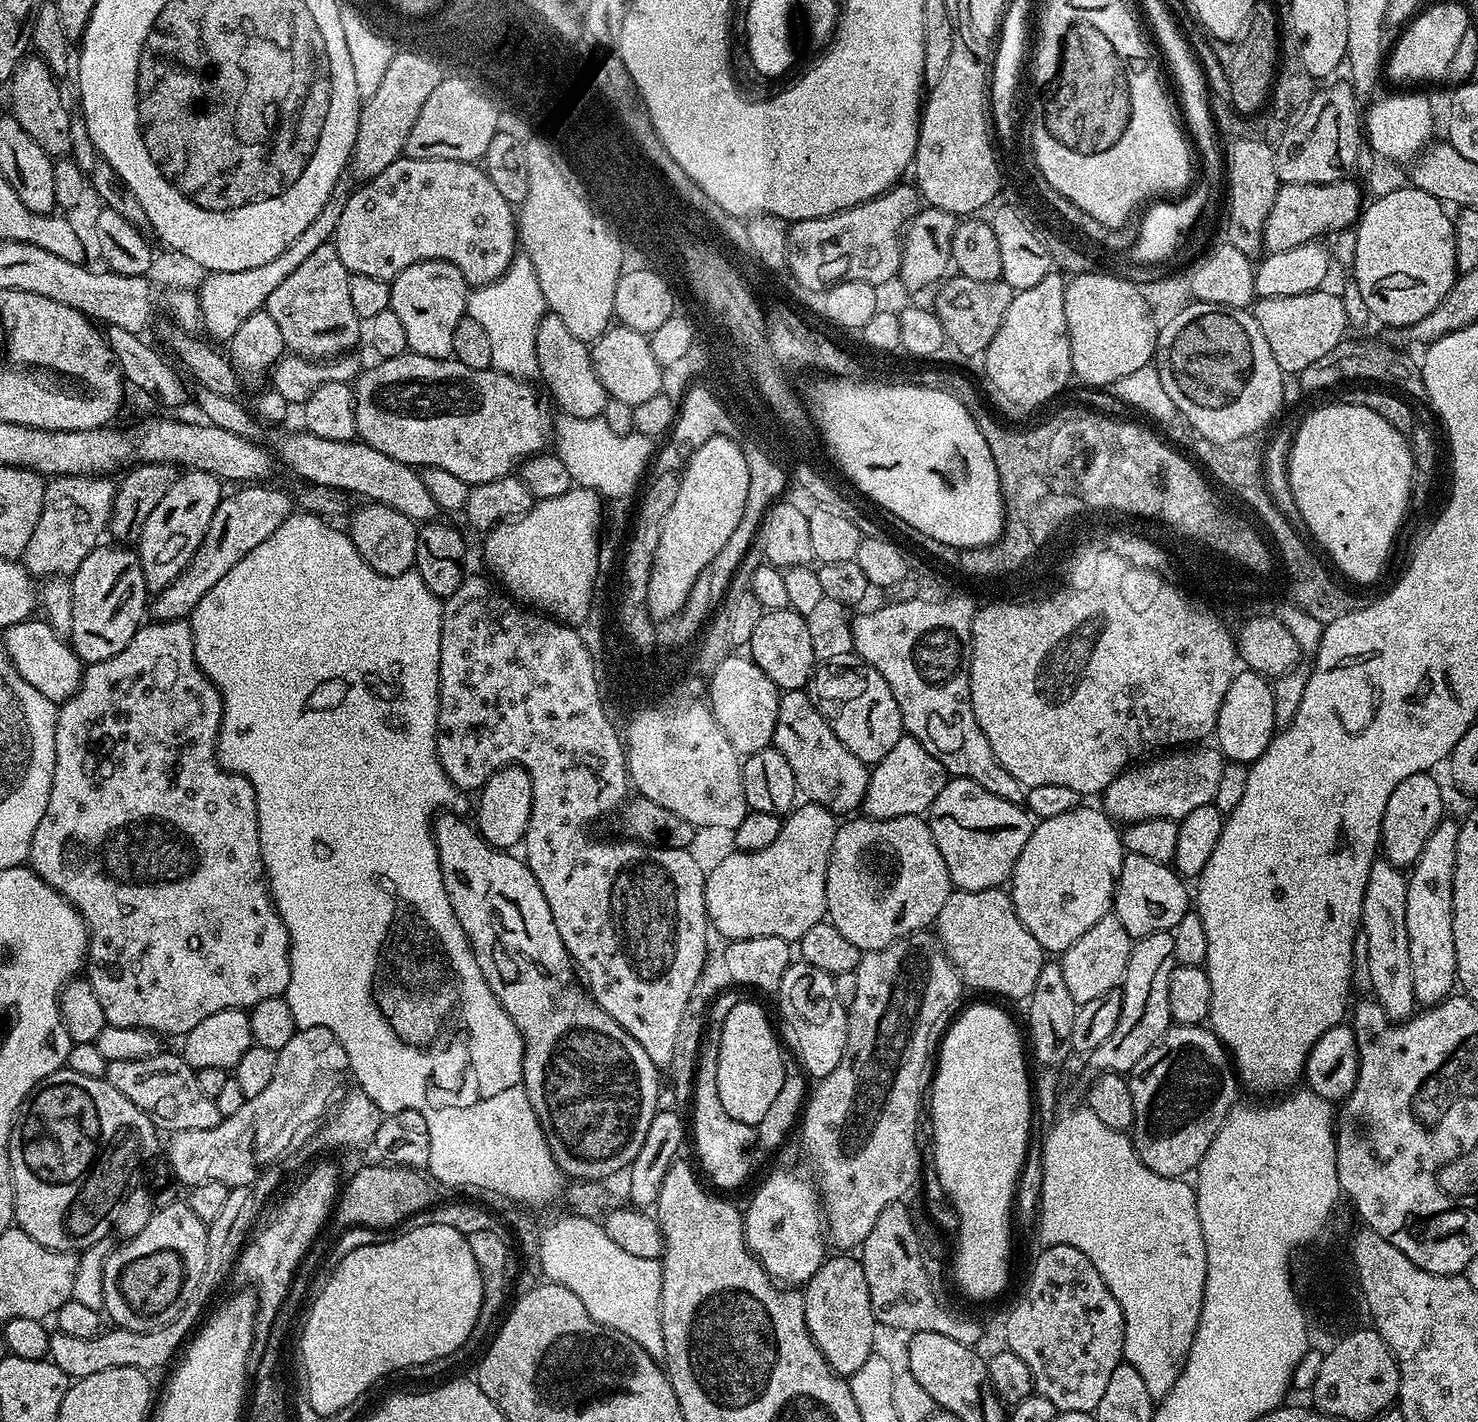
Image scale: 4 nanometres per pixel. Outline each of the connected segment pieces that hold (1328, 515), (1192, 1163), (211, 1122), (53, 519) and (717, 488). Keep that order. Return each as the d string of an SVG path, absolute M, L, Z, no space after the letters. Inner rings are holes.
M1337 402L1310 413L1301 422L1288 456L1288 488L1304 519L1303 527L1315 530L1320 540L1333 550L1336 560L1361 580L1375 577L1377 569L1386 568L1389 563L1388 551L1396 540L1404 511L1410 508L1413 475L1409 437L1390 426L1382 414L1374 414L1374 410L1361 404Z
M1173 1023L1159 1042L1146 1050L1126 1079L1134 1102L1130 1139L1140 1161L1159 1176L1184 1178L1195 1173L1206 1150L1210 1150L1210 1142L1214 1142L1214 1134L1218 1134L1228 1111L1238 1100L1238 1076L1224 1043L1213 1034L1211 1027Z
M161 1050L153 1056L134 1058L132 1061L108 1061L106 1079L110 1086L114 1086L114 1090L118 1090L124 1097L130 1098L147 1116L151 1116L161 1133L171 1134L182 1130L210 1130L221 1122L222 1118L218 1114L215 1099L202 1094L202 1090L198 1086L196 1069L185 1062L183 1055L176 1053L175 1056L168 1050Z
M107 475L94 476L53 476L44 486L44 505L38 518L38 526L34 526L34 534L30 538L22 557L24 569L34 578L49 576L71 577L72 573L82 566L82 558L90 554L100 543L100 535L106 532L112 519L112 507L116 497L116 484Z
M715 435L704 445L698 447L682 469L678 498L674 498L674 506L670 506L670 514L662 521L662 538L658 538L658 550L654 550L652 573L648 583L647 611L653 617L675 617L687 602L689 594L700 575L707 570L710 562L718 558L719 551L726 546L730 536L742 519L750 494L750 471L744 457L744 449L735 444L732 436Z

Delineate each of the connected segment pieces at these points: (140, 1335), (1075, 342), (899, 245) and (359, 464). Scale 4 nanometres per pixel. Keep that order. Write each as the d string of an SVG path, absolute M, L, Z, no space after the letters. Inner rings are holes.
M192 1302L170 1322L166 1322L166 1326L155 1328L149 1332L112 1326L109 1327L109 1332L108 1329L101 1331L100 1335L94 1338L70 1338L70 1334L57 1331L52 1336L48 1347L48 1356L52 1363L58 1365L70 1378L98 1374L102 1370L110 1370L111 1368L153 1370L152 1368L162 1367L172 1355L175 1357L181 1351L182 1345L189 1339L193 1329L197 1327L198 1321L201 1319L199 1316L200 1308L196 1302Z
M1098 270L1078 273L1065 283L1066 326L1072 351L1072 375L1077 381L1080 379L1092 388L1107 389L1118 382L1118 378L1126 378L1126 374L1134 374L1134 370L1142 370L1142 366L1153 363L1158 321L1140 293L1140 287L1139 283L1131 284L1120 276L1111 276L1108 272Z
M897 183L873 200L820 219L797 220L787 229L786 268L797 284L823 293L843 280L881 287L900 271L906 223L922 207L922 197L911 183Z
M197 387L194 392L196 404L205 421L222 430L230 430L230 434L238 434L238 438L253 440L256 444L267 446L301 481L309 484L340 488L353 497L363 498L368 502L386 504L406 514L417 522L432 522L437 519L438 509L430 490L420 478L420 472L413 465L403 464L394 458L386 458L370 445L356 440L334 442L330 438L318 438L312 432L299 430L293 436L284 436L280 440L279 427L265 426L249 409L244 409L237 397L214 394L211 390Z

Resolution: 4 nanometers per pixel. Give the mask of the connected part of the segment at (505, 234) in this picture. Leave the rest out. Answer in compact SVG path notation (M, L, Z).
M401 158L394 161L390 166L386 166L386 170L382 170L382 174L378 174L372 180L363 181L356 188L342 210L342 218L338 218L334 243L338 250L338 258L342 258L342 266L346 266L349 273L352 274L370 274L370 278L382 278L391 282L399 272L406 270L406 266L414 266L423 260L445 260L454 266L458 266L458 270L463 274L468 285L479 286L498 279L511 266L512 260L518 255L518 216L514 211L513 204L506 198L502 198L502 194L498 194L494 182L490 182L487 172L479 163L467 160Z

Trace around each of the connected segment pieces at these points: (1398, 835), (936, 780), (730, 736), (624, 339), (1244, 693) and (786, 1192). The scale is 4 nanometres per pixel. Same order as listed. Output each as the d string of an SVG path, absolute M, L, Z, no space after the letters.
M1426 772L1410 774L1410 778L1394 786L1394 794L1390 794L1390 802L1386 802L1386 814L1382 818L1380 831L1380 848L1383 859L1401 870L1415 864L1430 834L1445 819L1444 796L1440 793L1440 784L1434 777L1435 775Z
M901 736L900 741L874 765L870 772L868 789L864 795L862 812L874 820L889 820L903 816L920 816L938 798L946 783L942 762L931 756L913 736Z
M747 655L728 657L711 674L707 685L714 718L722 726L726 738L740 754L751 754L767 749L773 743L781 693L760 667Z
M609 326L591 348L591 371L595 379L602 382L605 393L611 399L635 406L654 398L665 387L665 369L654 358L654 350L650 350L650 342L645 333L623 326Z
M1237 671L1236 677L1230 682L1230 690L1226 690L1226 698L1222 698L1222 706L1218 710L1214 744L1220 749L1220 755L1225 761L1251 766L1266 750L1266 746L1270 746L1277 731L1272 684L1259 672Z
M776 1172L764 1180L764 1185L752 1196L748 1212L743 1213L744 1237L753 1256L768 1271L773 1280L784 1286L804 1286L826 1259L826 1224L822 1219L822 1201L813 1181L796 1172Z

